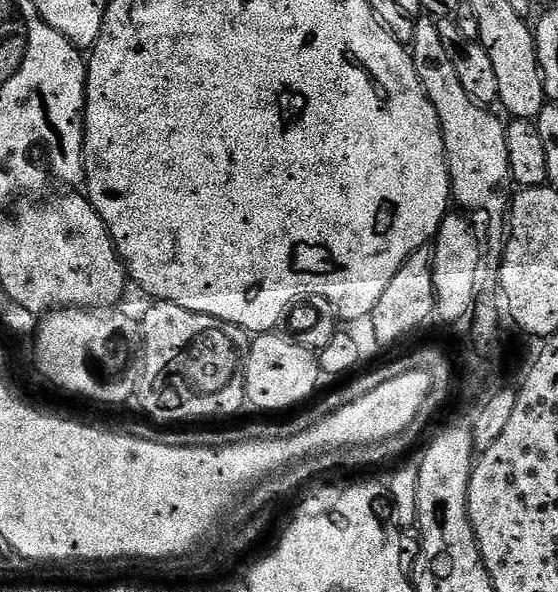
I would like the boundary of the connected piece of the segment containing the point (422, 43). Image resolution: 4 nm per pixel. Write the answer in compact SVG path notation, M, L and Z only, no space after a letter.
M434 18L415 19L415 32L409 50L413 65L417 69L417 77L429 101L433 101L433 109L437 109L437 117L441 121L441 133L451 174L452 200L456 204L460 203L464 212L480 211L487 215L488 229L502 232L505 216L509 211L509 196L513 191L509 145L505 145L507 128L504 120L499 120L491 112L494 110L488 109L473 97L469 97L469 93L465 93L457 73L453 70L453 61L449 61L449 53L445 53L445 45L441 45L439 24Z

